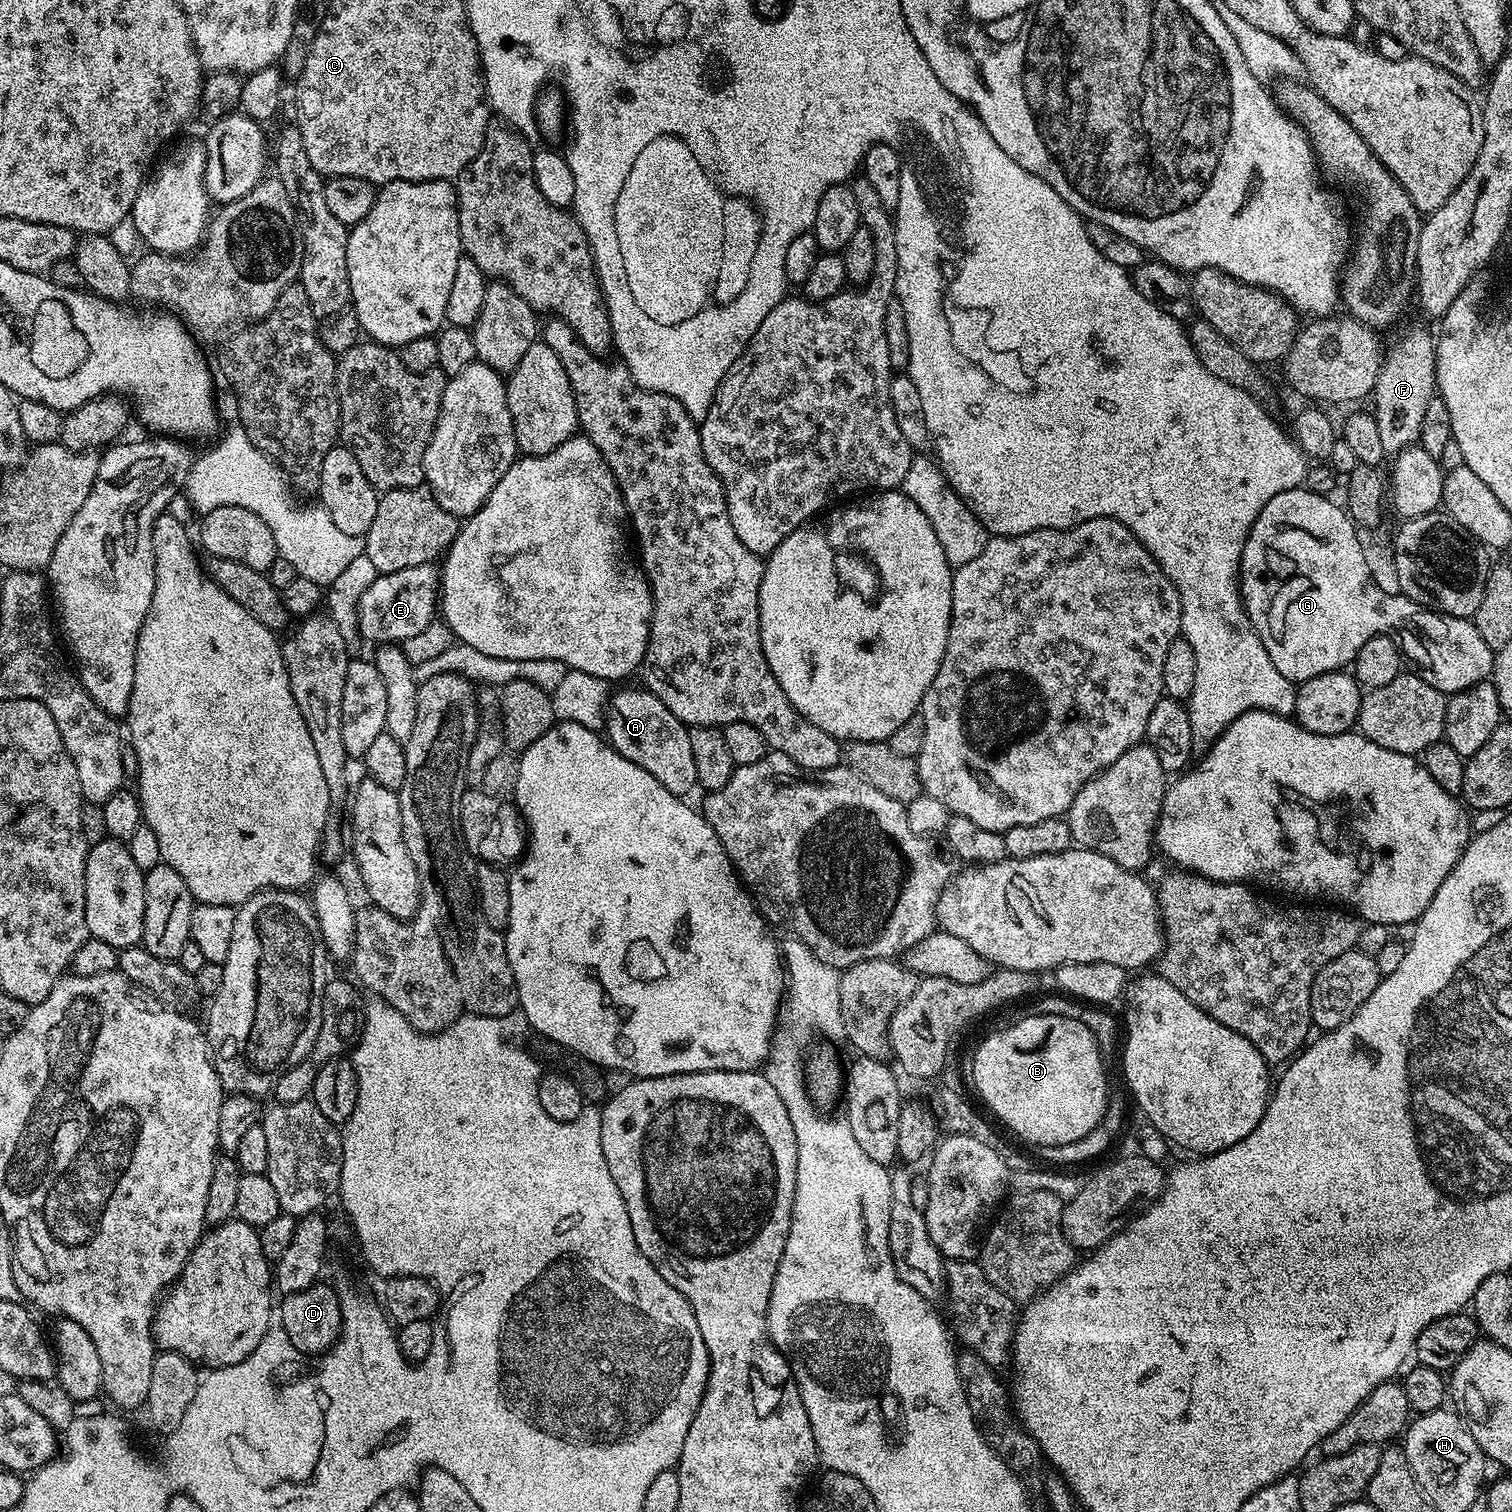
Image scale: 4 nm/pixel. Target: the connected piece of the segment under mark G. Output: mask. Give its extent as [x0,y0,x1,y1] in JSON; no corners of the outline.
[1238,486,1494,694]

